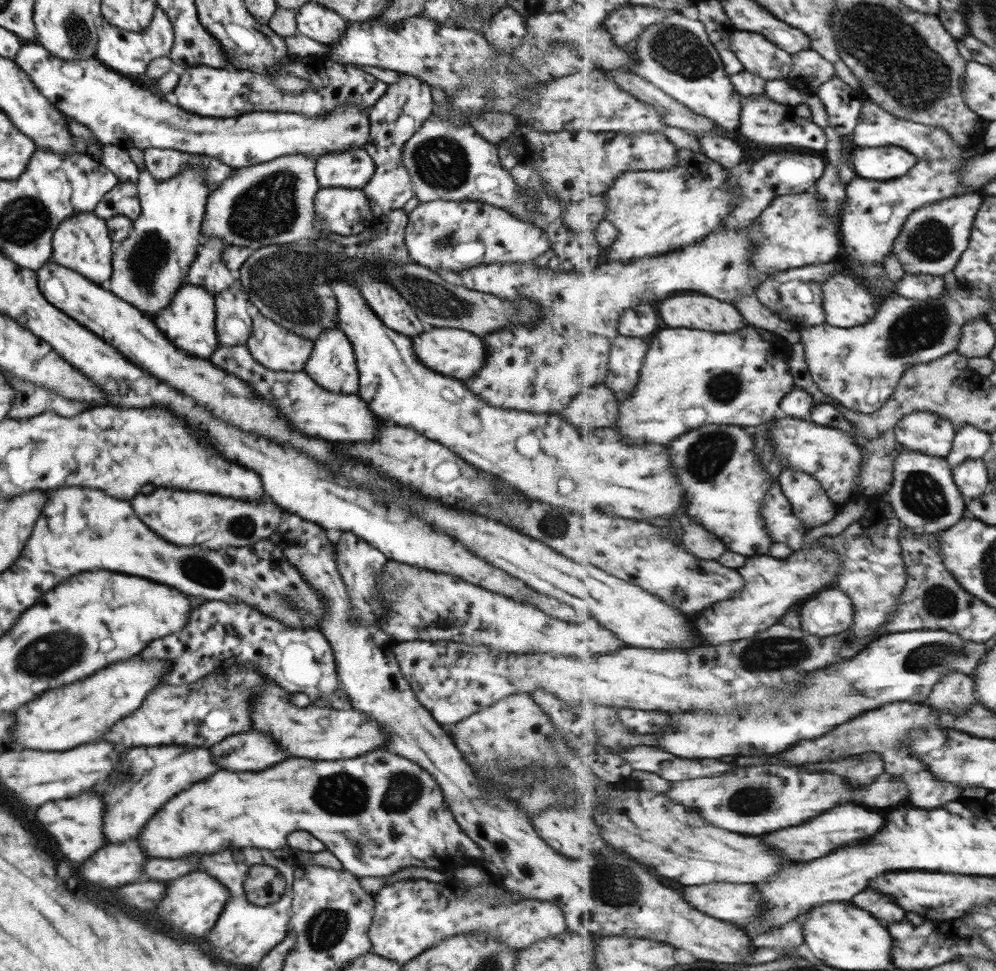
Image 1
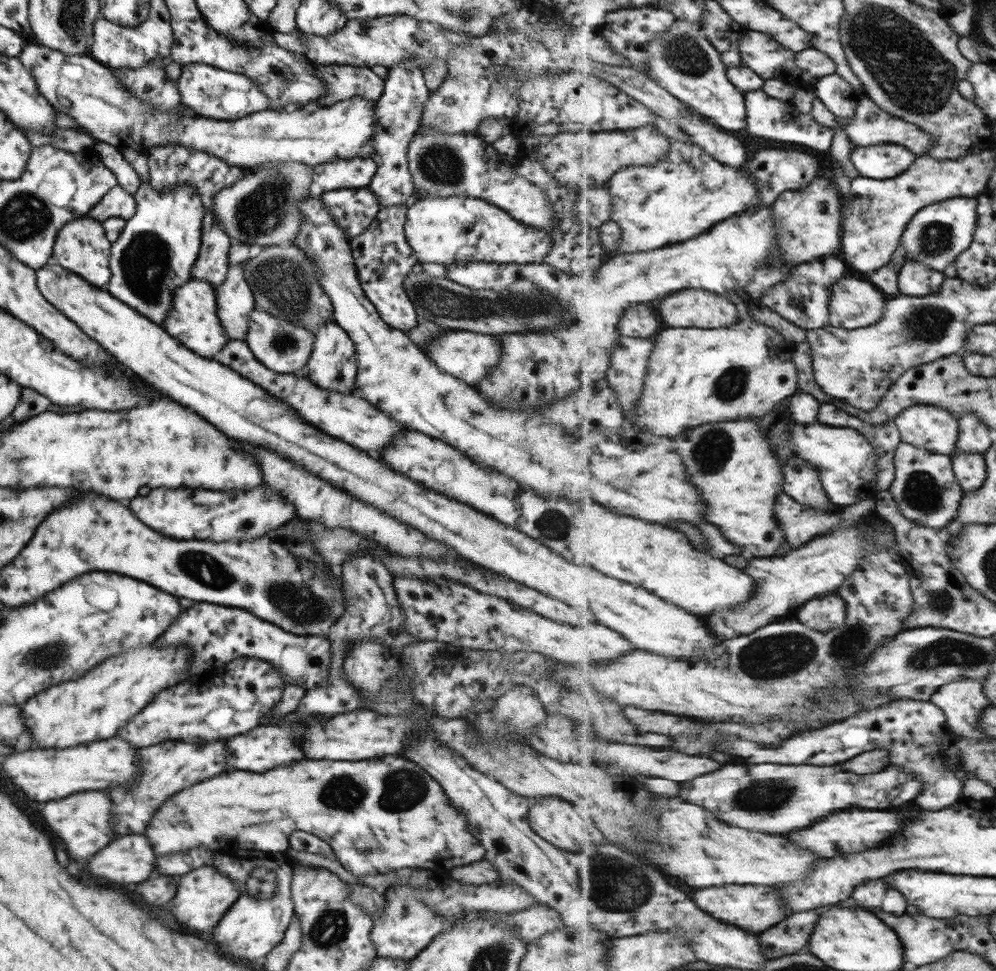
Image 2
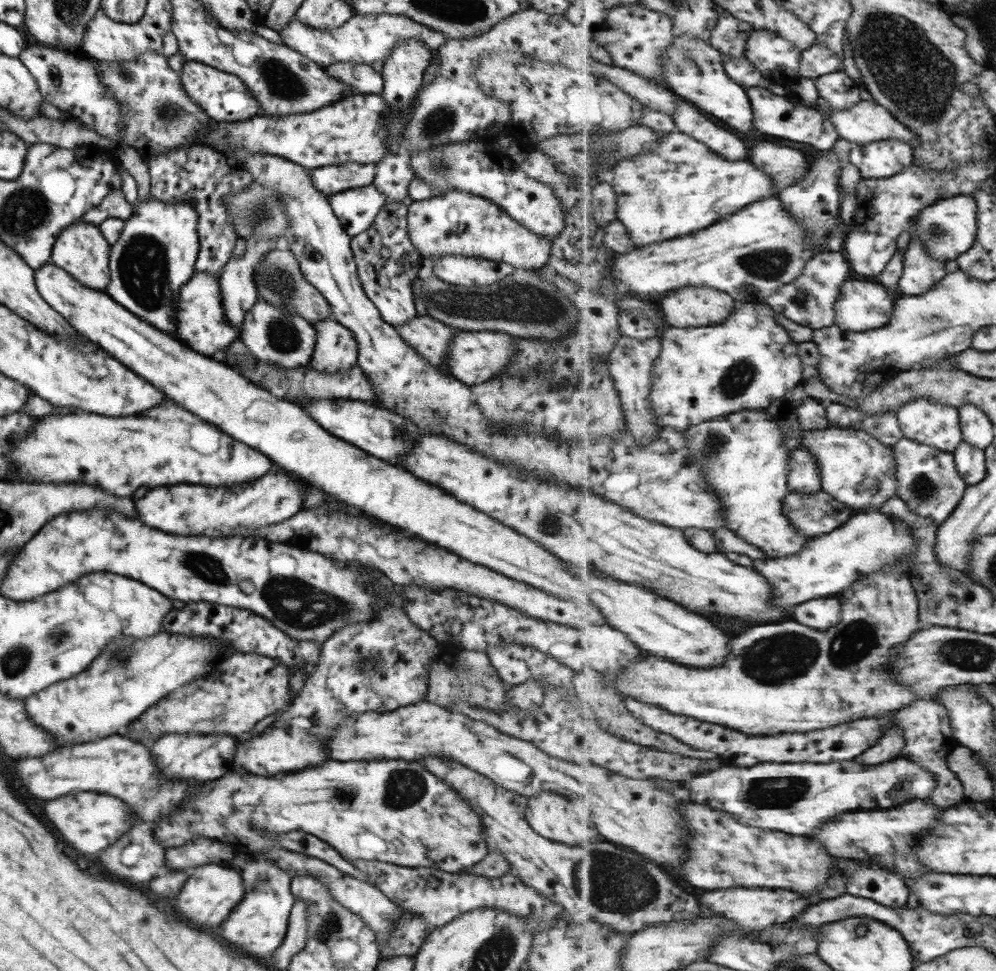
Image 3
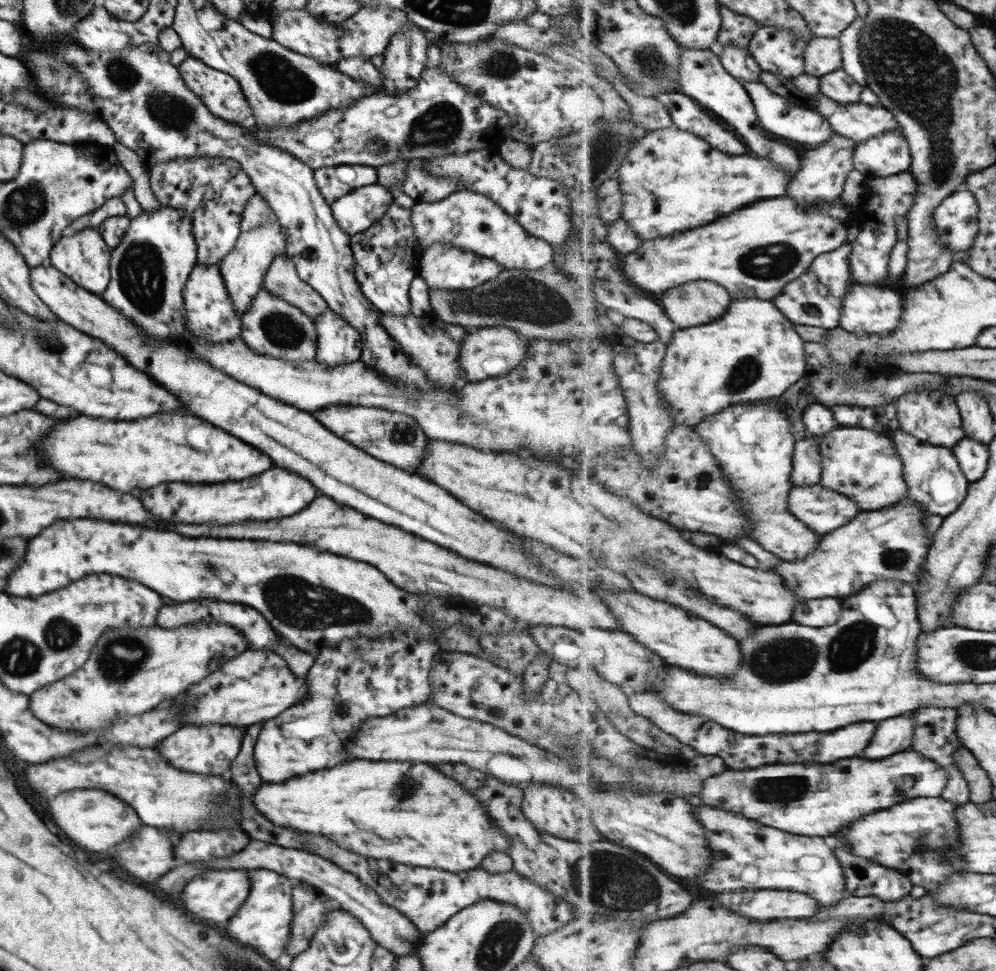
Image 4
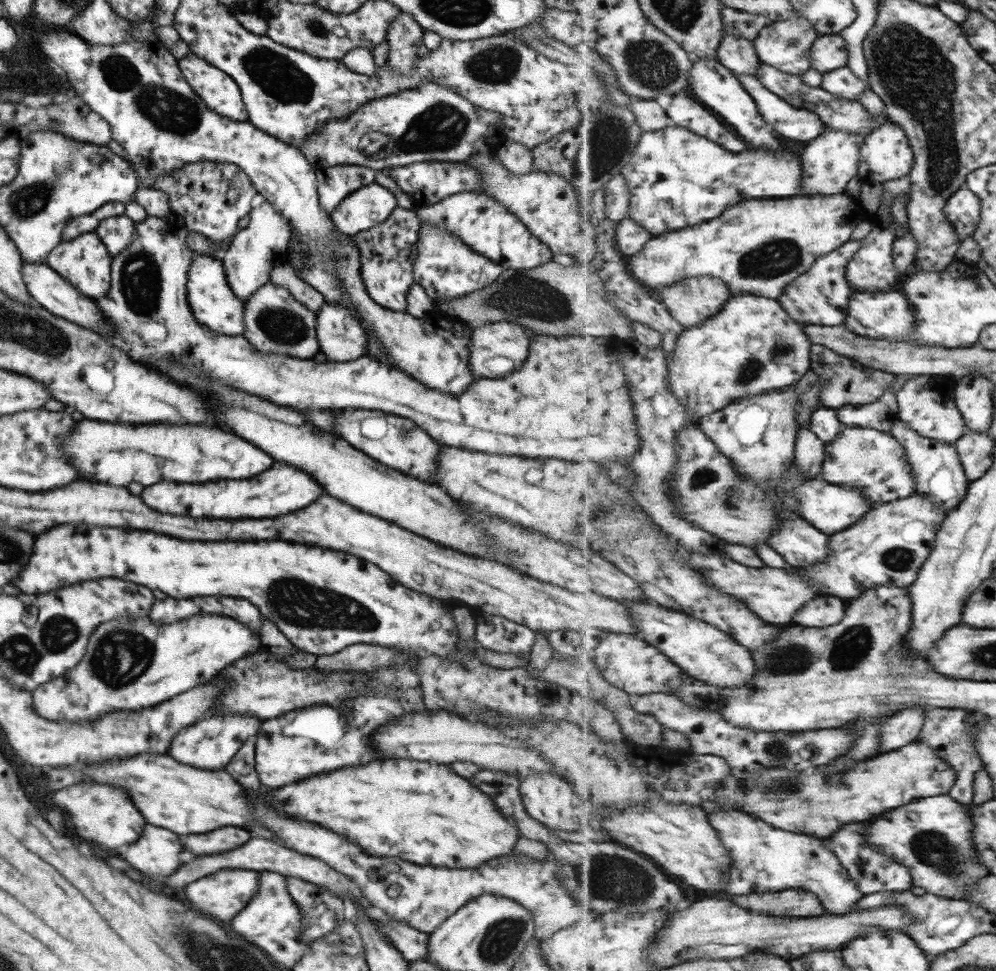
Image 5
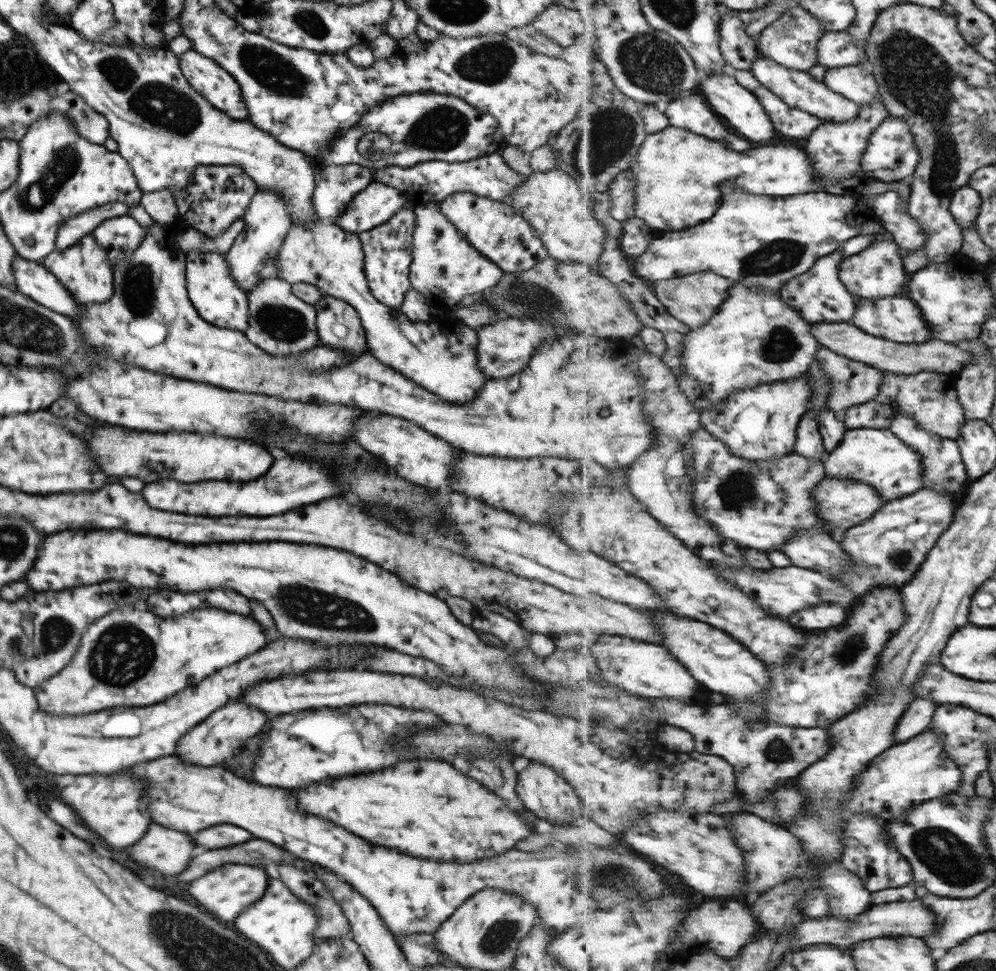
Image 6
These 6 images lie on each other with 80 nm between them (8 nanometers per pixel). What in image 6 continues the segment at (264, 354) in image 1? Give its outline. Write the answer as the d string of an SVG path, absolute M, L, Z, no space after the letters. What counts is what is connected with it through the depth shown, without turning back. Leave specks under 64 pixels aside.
M277 276L265 278L249 290L246 297L248 321L246 329L242 333L258 349L264 350L270 355L277 353L293 357L319 344L314 307L293 296L288 282Z

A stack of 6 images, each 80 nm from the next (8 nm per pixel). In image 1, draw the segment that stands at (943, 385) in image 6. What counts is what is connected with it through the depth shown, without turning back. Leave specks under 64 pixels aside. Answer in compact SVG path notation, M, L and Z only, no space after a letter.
M917 411L899 421L895 431L899 444L905 448L948 458L958 429L949 419L939 414Z

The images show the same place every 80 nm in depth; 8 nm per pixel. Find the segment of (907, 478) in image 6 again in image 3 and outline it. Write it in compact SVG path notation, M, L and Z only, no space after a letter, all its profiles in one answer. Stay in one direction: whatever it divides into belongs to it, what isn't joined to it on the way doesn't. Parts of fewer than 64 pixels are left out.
M831 426L827 430L804 431L802 444L809 448L821 466L822 490L857 512L878 510L891 497L898 496L899 477L894 450L875 435L863 430Z

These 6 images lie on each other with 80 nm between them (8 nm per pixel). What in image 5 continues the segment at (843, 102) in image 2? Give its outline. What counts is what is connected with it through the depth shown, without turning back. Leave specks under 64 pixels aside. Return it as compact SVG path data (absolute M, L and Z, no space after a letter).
M848 66L825 73L822 86L825 90L847 100L860 100L866 90L871 89L870 81L865 82L858 78Z

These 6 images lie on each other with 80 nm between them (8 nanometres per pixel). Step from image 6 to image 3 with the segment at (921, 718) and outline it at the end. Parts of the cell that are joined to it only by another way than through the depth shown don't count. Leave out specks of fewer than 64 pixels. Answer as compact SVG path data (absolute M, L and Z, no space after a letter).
M892 726L881 737L880 742L854 759L854 761L867 766L889 762L900 756L905 741L900 728Z

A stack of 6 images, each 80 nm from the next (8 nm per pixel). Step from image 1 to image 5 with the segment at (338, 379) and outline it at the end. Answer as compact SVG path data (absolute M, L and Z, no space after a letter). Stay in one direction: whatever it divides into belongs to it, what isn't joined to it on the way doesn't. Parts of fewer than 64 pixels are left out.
M324 302L315 315L315 332L319 345L319 354L331 362L349 362L366 354L367 339L354 312L340 303Z

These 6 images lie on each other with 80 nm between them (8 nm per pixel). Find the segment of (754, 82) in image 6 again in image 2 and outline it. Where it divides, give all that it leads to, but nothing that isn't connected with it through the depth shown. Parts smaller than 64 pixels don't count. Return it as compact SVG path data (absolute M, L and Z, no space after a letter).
M763 89L753 90L745 93L746 109L748 110L747 132L773 140L773 142L793 142L793 144L803 144L809 148L824 151L830 150L834 141L835 132L829 127L822 126L809 114L801 112L795 105L795 101L783 101L769 96Z

